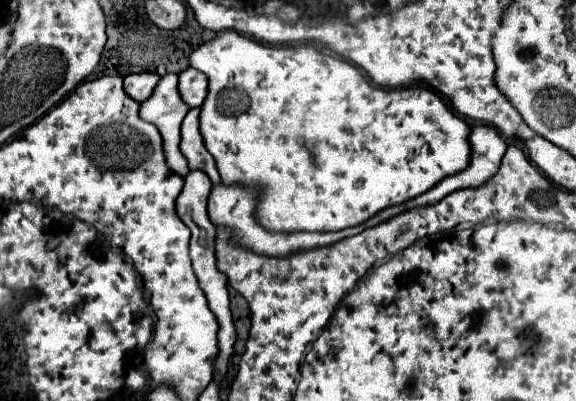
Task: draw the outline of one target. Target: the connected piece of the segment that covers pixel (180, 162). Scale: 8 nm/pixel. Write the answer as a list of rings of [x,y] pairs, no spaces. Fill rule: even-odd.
[[[176,75],[160,77],[150,99],[146,99],[140,105],[138,115],[144,121],[150,121],[152,125],[158,127],[162,135],[162,149],[164,149],[166,165],[170,167],[170,171],[174,171],[180,177],[186,177],[190,169],[186,167],[186,157],[182,157],[178,151],[178,143],[180,143],[180,125],[190,107],[182,103],[176,85],[178,85]]]

